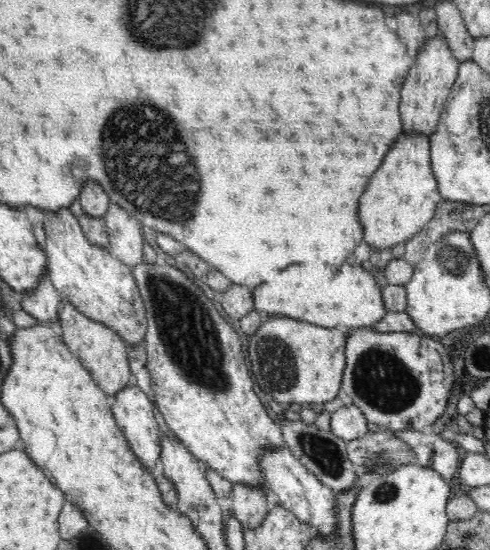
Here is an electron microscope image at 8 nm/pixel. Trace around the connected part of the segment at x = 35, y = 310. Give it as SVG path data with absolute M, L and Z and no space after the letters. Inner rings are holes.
M43 274L30 297L24 297L23 311L39 320L41 324L50 325L50 321L58 321L58 311L63 297L53 286L50 275Z

